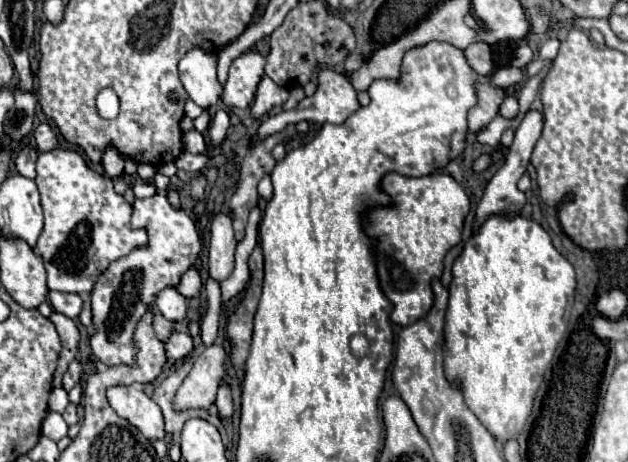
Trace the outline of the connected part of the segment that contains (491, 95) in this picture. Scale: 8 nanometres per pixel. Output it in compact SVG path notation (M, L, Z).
M477 83L477 105L471 107L469 117L467 117L467 125L469 125L469 133L479 131L483 125L487 125L499 111L499 105L505 97L503 89L491 87L489 83Z

